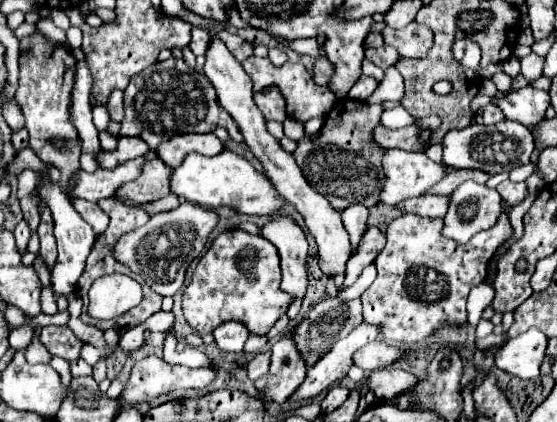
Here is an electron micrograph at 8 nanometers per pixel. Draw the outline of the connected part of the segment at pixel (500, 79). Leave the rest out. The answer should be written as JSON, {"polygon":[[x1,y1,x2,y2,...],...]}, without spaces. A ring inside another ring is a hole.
{"polygon":[[503,71,495,73,495,75,491,77,491,81,495,83,495,87,497,87,501,93,505,93,505,91,511,89,511,77,509,77,507,73,503,73]]}

